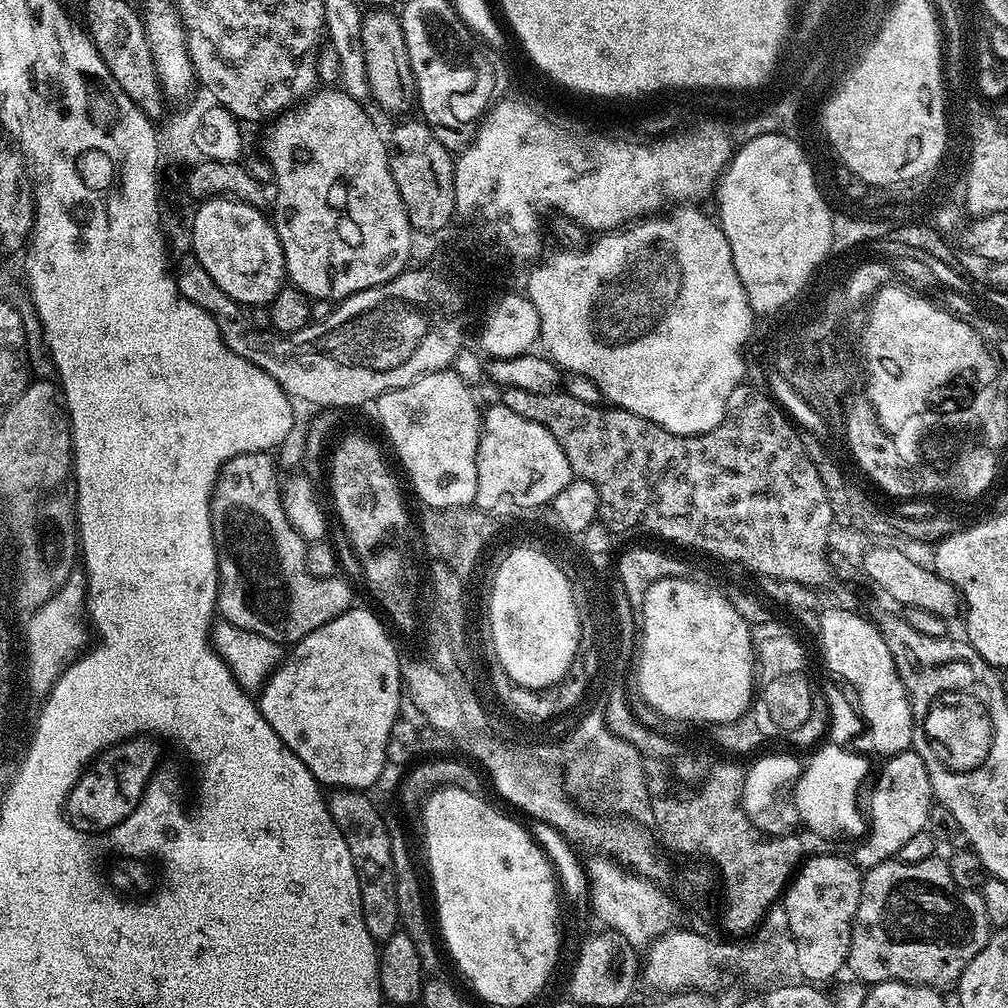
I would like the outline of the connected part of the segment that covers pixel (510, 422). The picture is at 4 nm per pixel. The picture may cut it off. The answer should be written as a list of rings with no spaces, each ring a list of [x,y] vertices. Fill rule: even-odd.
[[[493,402],[488,409],[486,407],[483,409],[476,465],[478,490],[475,507],[481,509],[499,509],[505,500],[506,503],[513,504],[516,510],[522,510],[518,508],[536,510],[540,503],[550,504],[558,494],[558,490],[562,490],[574,479],[570,462],[566,462],[566,454],[562,454],[562,446],[554,442],[554,434],[550,434],[546,426],[538,422],[530,422],[530,418],[522,418],[522,414],[514,414],[514,410],[499,402]]]

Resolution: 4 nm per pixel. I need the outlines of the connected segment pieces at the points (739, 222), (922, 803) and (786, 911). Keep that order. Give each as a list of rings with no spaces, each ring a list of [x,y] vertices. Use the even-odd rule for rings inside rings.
[[[762,132],[760,137],[741,143],[727,168],[720,173],[714,188],[716,204],[720,207],[720,229],[730,246],[738,278],[743,284],[748,284],[746,298],[757,317],[768,316],[788,303],[792,304],[800,284],[804,284],[804,276],[816,271],[812,264],[816,264],[828,248],[828,212],[824,212],[816,188],[812,188],[810,172],[814,169],[813,161],[808,152],[806,154],[800,149],[799,142],[790,137],[778,132]]]
[[[915,750],[897,752],[895,756],[887,757],[883,763],[884,769],[881,770],[880,777],[876,780],[876,789],[872,792],[872,818],[870,816],[870,827],[867,829],[863,839],[856,844],[861,843],[856,848],[856,856],[854,855],[855,863],[864,870],[899,857],[903,844],[905,844],[909,838],[914,838],[914,834],[918,834],[927,829],[928,815],[934,803],[932,783],[928,777],[928,771],[922,762],[922,758]]]
[[[812,854],[800,865],[792,877],[783,897],[782,916],[786,921],[795,944],[796,954],[794,964],[808,982],[824,982],[831,976],[836,976],[847,965],[852,941],[852,921],[856,918],[858,902],[860,901],[860,886],[862,872],[851,859],[843,860],[840,856],[816,856]]]

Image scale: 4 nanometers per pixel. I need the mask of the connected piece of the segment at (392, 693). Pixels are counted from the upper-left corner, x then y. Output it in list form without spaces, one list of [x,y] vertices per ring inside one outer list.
[[[353,606],[347,612],[342,613],[338,618],[326,622],[318,630],[314,630],[308,636],[304,636],[296,644],[291,645],[292,652],[283,657],[280,663],[276,665],[271,676],[264,682],[264,687],[258,692],[258,707],[260,713],[266,718],[266,722],[282,738],[282,742],[289,748],[295,756],[301,760],[310,770],[310,774],[315,780],[320,781],[321,785],[327,786],[332,790],[368,790],[378,781],[378,776],[382,774],[383,766],[387,761],[386,738],[390,738],[390,726],[401,715],[401,687],[402,677],[399,674],[398,657],[393,655],[393,646],[389,629],[385,621],[375,612],[367,612],[364,608]]]

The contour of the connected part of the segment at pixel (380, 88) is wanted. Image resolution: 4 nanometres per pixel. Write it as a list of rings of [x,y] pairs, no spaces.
[[[368,10],[362,22],[362,52],[366,54],[366,74],[371,99],[385,104],[392,112],[404,112],[416,104],[416,83],[410,70],[410,54],[400,25],[400,17],[392,10]]]

